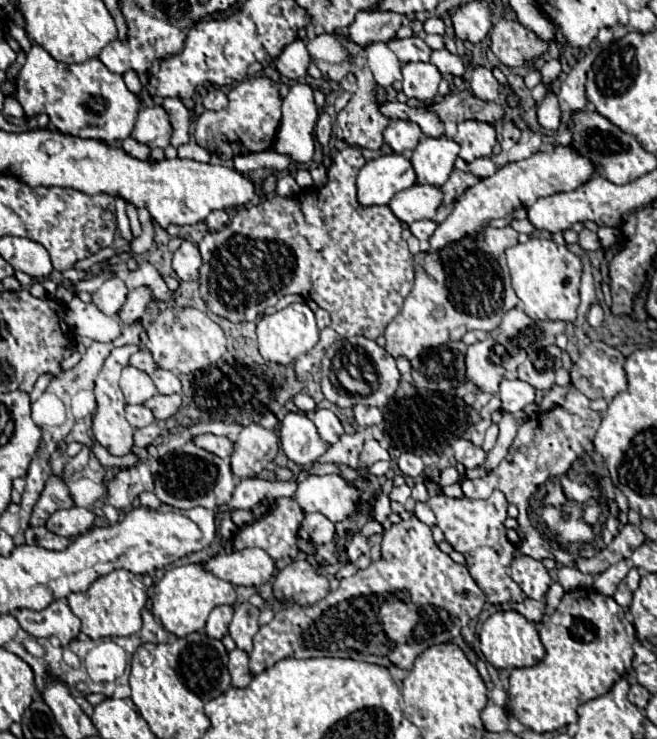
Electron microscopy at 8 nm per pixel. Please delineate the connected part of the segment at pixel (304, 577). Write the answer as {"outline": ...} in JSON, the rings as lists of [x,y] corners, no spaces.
{"outline":[[[293,561],[283,571],[277,571],[273,581],[277,599],[293,599],[299,605],[313,605],[329,593],[327,577],[315,573],[307,561]]]}

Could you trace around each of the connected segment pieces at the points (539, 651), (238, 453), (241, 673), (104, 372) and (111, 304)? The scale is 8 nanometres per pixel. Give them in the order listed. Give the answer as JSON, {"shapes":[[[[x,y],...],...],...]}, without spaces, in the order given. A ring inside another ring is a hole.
{"shapes":[[[[499,611],[491,615],[481,631],[479,631],[479,649],[485,659],[495,669],[517,669],[517,667],[533,667],[545,657],[545,647],[539,639],[539,633],[531,621],[525,621],[517,611]]],[[[261,425],[243,427],[235,441],[235,453],[231,457],[233,475],[239,479],[259,475],[267,469],[269,461],[275,459],[279,451],[279,437],[275,431]]],[[[233,649],[229,653],[229,675],[231,675],[231,685],[237,689],[243,689],[249,685],[249,681],[253,679],[251,671],[249,671],[249,657],[245,651],[241,649]]],[[[137,345],[115,347],[107,357],[97,381],[95,381],[95,397],[97,397],[97,413],[93,417],[93,437],[111,453],[111,455],[127,455],[133,449],[133,433],[135,429],[125,419],[125,397],[119,387],[119,375],[129,365],[129,357],[137,353]]],[[[119,277],[107,279],[95,293],[93,293],[93,303],[105,313],[105,315],[117,315],[121,305],[125,303],[127,297],[127,287]]]]}

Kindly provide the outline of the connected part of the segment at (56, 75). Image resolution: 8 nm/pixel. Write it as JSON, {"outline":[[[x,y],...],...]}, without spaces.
{"outline":[[[37,45],[31,47],[27,63],[15,79],[15,89],[15,99],[25,109],[27,119],[45,113],[53,127],[75,137],[81,135],[83,129],[97,127],[101,141],[123,141],[131,135],[139,111],[139,99],[125,87],[123,77],[111,73],[97,57],[91,57],[85,63],[65,65],[53,61],[53,57],[49,57],[45,49],[37,49]]]}

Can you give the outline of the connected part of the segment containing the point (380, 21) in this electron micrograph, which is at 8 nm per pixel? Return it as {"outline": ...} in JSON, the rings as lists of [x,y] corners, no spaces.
{"outline":[[[371,7],[367,11],[357,13],[353,25],[349,27],[349,39],[359,43],[359,45],[387,41],[387,39],[395,37],[401,23],[403,23],[401,13],[381,11],[377,7]]]}

